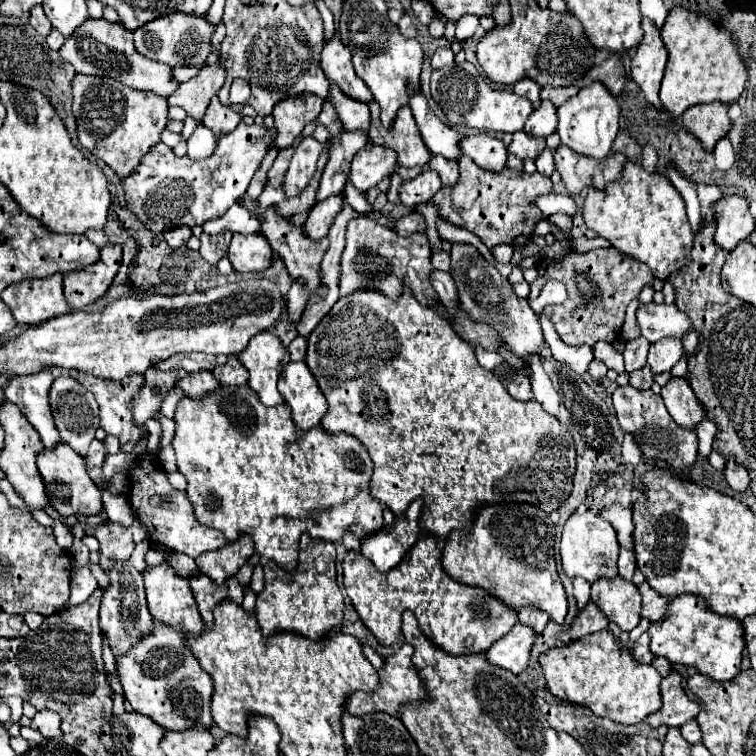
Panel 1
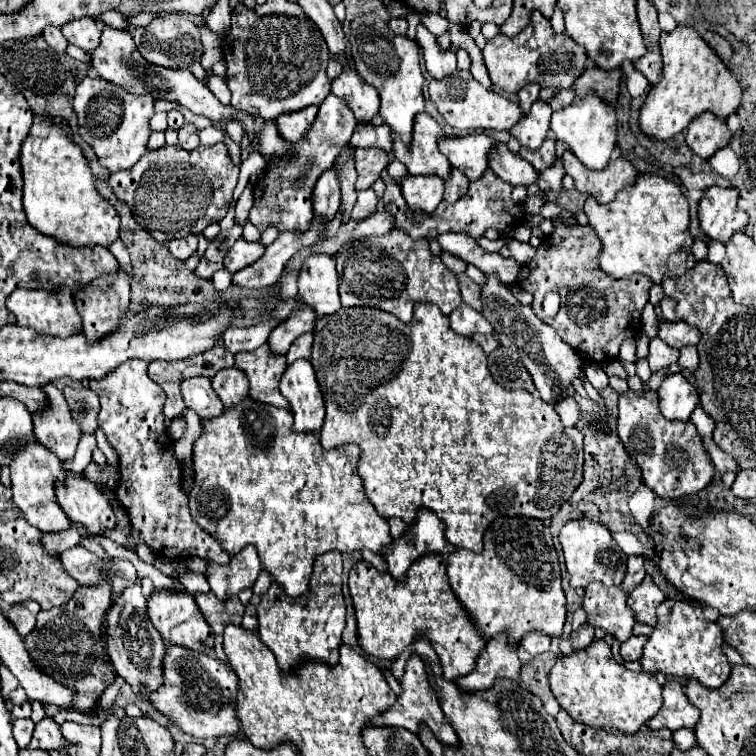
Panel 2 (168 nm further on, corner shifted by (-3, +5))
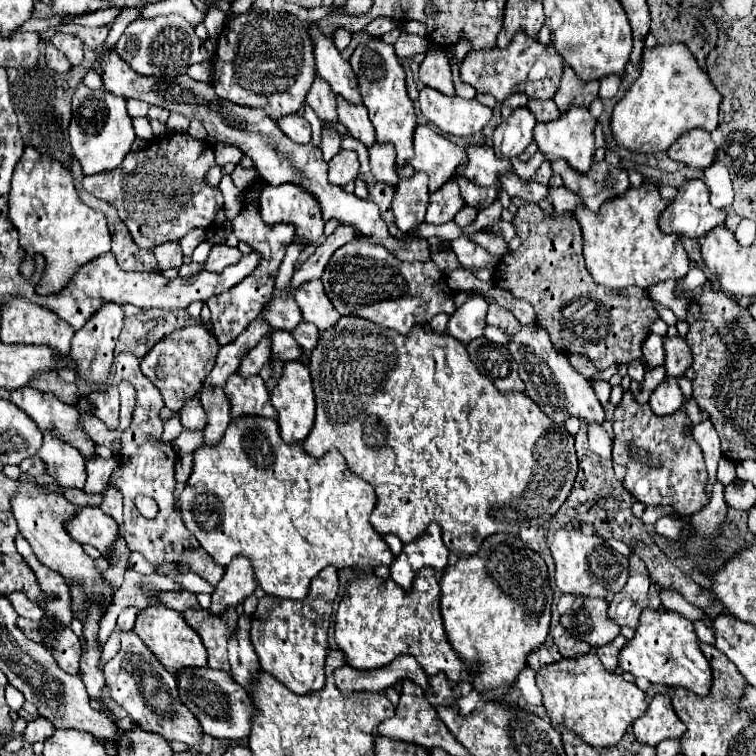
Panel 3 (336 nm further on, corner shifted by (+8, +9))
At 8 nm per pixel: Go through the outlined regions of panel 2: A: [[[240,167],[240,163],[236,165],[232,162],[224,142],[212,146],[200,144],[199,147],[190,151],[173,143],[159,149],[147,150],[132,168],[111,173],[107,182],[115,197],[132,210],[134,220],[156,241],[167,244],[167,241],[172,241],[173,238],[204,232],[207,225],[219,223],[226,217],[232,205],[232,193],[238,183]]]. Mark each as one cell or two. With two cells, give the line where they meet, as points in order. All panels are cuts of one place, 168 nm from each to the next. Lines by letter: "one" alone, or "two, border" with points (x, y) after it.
A: one

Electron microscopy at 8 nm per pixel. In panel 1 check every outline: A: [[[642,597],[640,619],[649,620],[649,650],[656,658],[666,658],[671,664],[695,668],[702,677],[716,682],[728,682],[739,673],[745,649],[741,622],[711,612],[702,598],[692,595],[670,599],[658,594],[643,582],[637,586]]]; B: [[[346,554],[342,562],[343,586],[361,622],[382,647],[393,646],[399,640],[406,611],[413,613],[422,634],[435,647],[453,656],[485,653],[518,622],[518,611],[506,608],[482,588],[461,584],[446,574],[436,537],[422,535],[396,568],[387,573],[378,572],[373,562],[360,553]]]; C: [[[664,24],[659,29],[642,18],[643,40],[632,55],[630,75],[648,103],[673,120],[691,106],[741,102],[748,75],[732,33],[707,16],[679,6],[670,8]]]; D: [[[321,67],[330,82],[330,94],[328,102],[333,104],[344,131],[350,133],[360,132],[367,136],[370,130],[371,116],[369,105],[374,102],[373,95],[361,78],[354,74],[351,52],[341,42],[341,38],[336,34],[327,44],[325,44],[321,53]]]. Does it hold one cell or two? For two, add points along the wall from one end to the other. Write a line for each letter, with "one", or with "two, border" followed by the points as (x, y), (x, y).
A: two, border (670, 599), (665, 606), (664, 614), (658, 620), (650, 623)
B: one
C: two, border (660, 29), (659, 37), (667, 53), (666, 64), (658, 91), (661, 109)
D: two, border (330, 85), (332, 84), (344, 96), (362, 101), (368, 105)

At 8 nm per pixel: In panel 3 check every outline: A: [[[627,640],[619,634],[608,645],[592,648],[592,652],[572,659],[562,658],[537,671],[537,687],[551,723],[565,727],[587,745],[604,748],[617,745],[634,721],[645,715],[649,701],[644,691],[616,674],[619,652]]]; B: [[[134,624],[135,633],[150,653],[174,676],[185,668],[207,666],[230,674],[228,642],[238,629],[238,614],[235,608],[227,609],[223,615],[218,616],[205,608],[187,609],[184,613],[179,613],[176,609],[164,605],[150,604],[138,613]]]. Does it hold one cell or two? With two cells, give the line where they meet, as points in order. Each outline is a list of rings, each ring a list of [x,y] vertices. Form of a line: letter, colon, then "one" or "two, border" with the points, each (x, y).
A: two, border (592, 651), (609, 672), (615, 673)
B: two, border (182, 613), (184, 620), (200, 638), (207, 653), (208, 665)

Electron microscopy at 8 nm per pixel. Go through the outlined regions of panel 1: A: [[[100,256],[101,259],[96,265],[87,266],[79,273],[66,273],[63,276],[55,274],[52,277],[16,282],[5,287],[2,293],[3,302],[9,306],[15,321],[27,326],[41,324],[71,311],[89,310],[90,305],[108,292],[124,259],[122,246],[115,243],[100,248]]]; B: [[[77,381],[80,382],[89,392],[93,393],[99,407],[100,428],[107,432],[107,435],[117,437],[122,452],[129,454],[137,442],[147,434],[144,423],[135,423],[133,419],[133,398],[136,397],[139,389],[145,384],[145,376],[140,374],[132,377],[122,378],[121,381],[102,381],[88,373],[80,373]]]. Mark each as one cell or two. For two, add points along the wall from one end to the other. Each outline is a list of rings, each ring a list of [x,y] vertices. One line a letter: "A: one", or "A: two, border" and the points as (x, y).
A: two, border (63, 276), (62, 289), (64, 298), (72, 310)
B: one

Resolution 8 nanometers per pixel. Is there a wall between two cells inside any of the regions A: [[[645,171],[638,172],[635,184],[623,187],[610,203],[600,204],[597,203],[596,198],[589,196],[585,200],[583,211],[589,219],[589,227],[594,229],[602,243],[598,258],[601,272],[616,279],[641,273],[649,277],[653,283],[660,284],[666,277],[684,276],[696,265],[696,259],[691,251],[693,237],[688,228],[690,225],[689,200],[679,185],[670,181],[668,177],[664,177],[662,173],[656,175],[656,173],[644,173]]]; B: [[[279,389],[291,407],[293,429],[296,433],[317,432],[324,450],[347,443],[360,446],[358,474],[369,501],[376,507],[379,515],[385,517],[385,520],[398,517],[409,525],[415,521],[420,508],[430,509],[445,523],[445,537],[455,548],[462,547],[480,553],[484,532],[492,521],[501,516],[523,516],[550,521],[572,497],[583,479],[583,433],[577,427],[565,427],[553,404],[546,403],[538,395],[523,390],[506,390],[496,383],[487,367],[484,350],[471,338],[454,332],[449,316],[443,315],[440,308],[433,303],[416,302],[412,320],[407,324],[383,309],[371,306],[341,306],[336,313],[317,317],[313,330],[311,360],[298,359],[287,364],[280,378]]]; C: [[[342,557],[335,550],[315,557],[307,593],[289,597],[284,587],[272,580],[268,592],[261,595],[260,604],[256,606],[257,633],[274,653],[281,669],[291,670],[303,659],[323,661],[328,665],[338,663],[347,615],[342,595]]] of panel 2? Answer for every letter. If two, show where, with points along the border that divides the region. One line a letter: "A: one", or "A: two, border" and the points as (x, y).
A: one
B: two, border (310, 360), (309, 362), (324, 401), (324, 419), (318, 432)
C: one

